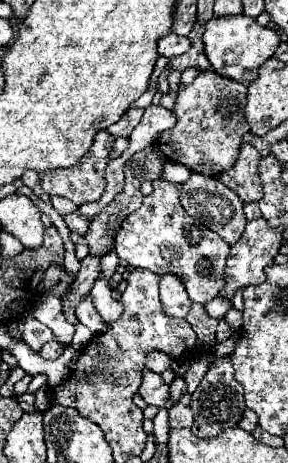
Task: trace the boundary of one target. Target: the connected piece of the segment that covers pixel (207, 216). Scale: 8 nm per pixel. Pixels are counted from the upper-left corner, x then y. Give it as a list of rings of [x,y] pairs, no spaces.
[[[192,173],[190,179],[180,185],[180,203],[190,217],[198,219],[208,229],[218,233],[226,243],[234,245],[242,237],[242,231],[246,227],[246,217],[242,213],[244,205],[240,201],[240,197],[230,187],[220,183],[216,177],[208,177],[208,175],[202,175],[202,173]]]

